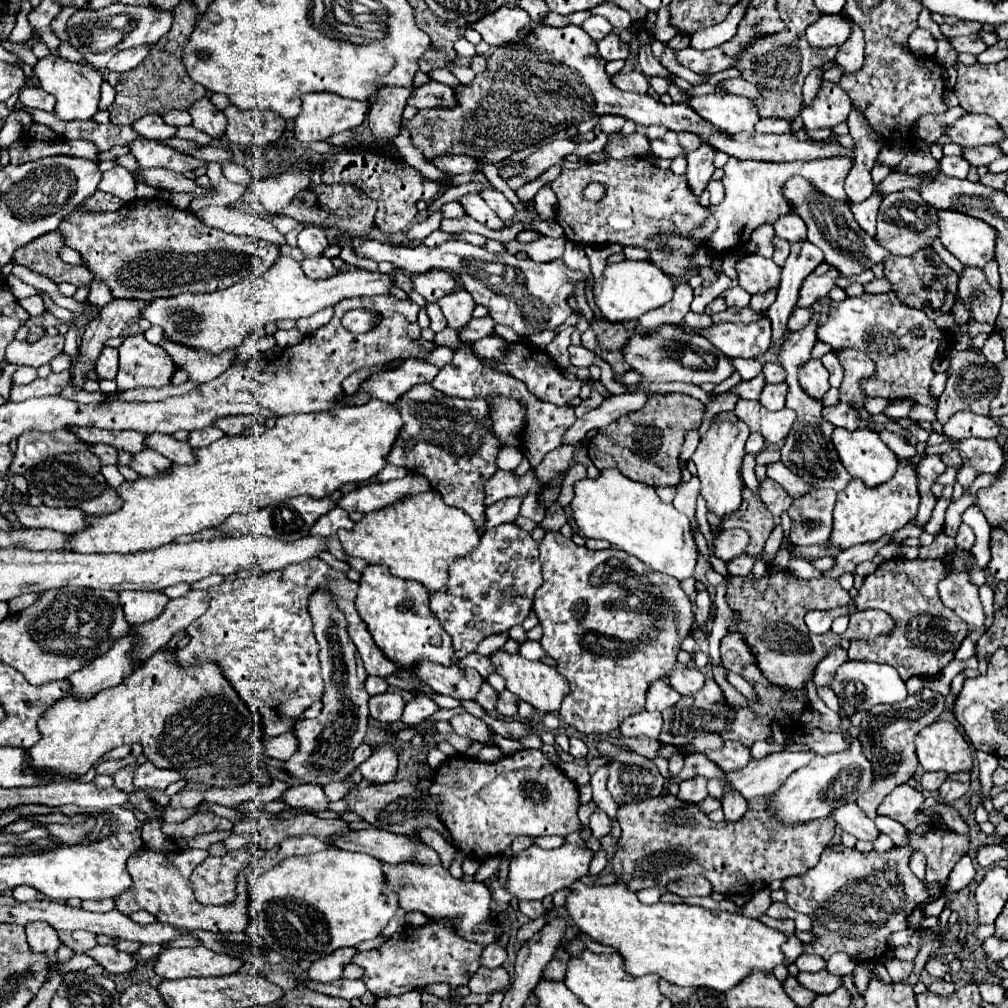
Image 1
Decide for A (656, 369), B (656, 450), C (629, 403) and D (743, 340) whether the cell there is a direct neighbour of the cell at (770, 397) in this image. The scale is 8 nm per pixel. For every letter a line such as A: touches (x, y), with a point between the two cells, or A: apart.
A: apart
B: apart
C: apart
D: apart

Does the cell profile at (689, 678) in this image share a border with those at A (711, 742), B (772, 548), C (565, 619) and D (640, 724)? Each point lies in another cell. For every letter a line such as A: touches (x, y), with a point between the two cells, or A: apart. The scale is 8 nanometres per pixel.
A: apart
B: apart
C: touches (670, 671)
D: apart

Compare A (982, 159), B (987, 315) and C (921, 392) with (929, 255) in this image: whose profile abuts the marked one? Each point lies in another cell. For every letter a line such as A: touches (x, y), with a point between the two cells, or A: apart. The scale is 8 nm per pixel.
A: apart
B: touches (957, 285)
C: touches (912, 307)

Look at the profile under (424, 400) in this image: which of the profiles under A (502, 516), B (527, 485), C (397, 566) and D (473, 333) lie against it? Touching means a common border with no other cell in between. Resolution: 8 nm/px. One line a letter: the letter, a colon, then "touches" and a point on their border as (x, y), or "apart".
A: touches (485, 518)
B: touches (483, 489)
C: touches (457, 507)
D: apart

